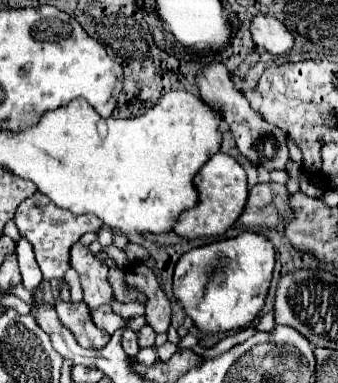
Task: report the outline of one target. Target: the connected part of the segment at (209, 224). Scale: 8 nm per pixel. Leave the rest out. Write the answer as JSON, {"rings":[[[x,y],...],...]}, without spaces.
{"rings":[[[215,153],[193,177],[193,185],[197,189],[199,201],[195,207],[183,211],[177,217],[173,231],[187,239],[223,235],[239,219],[239,215],[245,207],[245,199],[247,199],[247,191],[249,191],[245,169],[233,157],[229,157],[225,153]]]}

